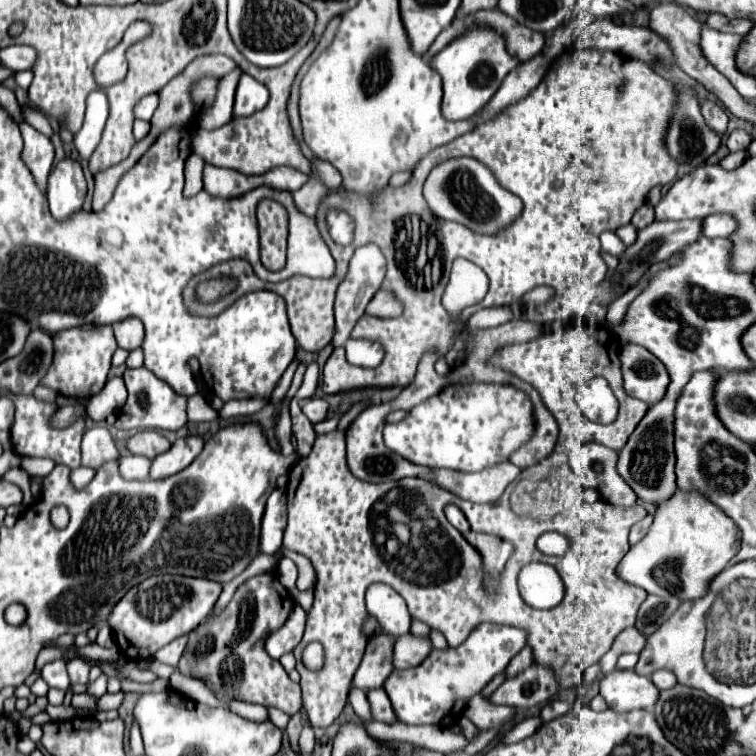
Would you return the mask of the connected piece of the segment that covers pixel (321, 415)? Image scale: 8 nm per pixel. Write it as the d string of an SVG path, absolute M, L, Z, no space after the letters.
M306 401L302 411L312 423L318 423L318 421L326 419L326 415L328 415L328 403L326 401Z

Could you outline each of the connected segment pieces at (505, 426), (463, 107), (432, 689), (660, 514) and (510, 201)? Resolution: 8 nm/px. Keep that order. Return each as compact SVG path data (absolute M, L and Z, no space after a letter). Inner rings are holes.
M464 385L448 387L434 399L424 401L420 407L412 409L410 415L400 423L390 423L384 427L384 443L404 459L426 465L426 467L446 467L454 471L480 471L492 463L506 461L528 435L532 435L532 405L524 399L522 391L510 385Z
M470 25L452 39L438 55L432 57L432 67L442 75L444 81L444 99L442 111L448 121L470 119L476 115L484 103L500 89L504 77L520 65L520 59L508 53L506 37L486 25Z
M480 623L470 637L456 649L448 647L446 651L432 651L420 667L412 667L408 671L392 671L383 684L398 719L407 725L448 725L458 723L466 701L480 693L486 683L506 669L510 659L526 645L528 633L518 627L496 625L496 623Z
M676 491L674 499L658 507L648 535L632 545L620 561L618 575L650 595L666 597L670 593L680 601L700 599L708 593L708 583L728 565L738 549L740 531L732 519L712 507L702 495Z
M456 157L436 165L424 183L424 199L436 217L446 221L458 221L480 233L498 231L502 225L508 223L508 219L514 219L514 215L522 211L520 199L510 191L506 191L496 181L492 171L482 161L472 157ZM476 203L490 203L490 205L476 205ZM496 203L502 203L502 207L498 207ZM506 207L512 209L512 215L502 213L506 211Z

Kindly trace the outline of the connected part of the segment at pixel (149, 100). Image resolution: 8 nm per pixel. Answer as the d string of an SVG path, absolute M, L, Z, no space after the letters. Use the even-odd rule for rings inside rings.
M146 95L144 99L140 99L140 103L136 105L134 113L136 113L136 119L144 119L144 121L150 121L154 111L158 107L158 95Z

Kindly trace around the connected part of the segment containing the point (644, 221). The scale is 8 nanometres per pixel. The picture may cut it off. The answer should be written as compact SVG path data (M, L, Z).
M644 203L644 205L636 211L636 215L634 215L634 219L632 219L632 225L640 231L640 229L648 227L654 219L656 219L656 217L654 217L654 207L652 207L650 203Z

